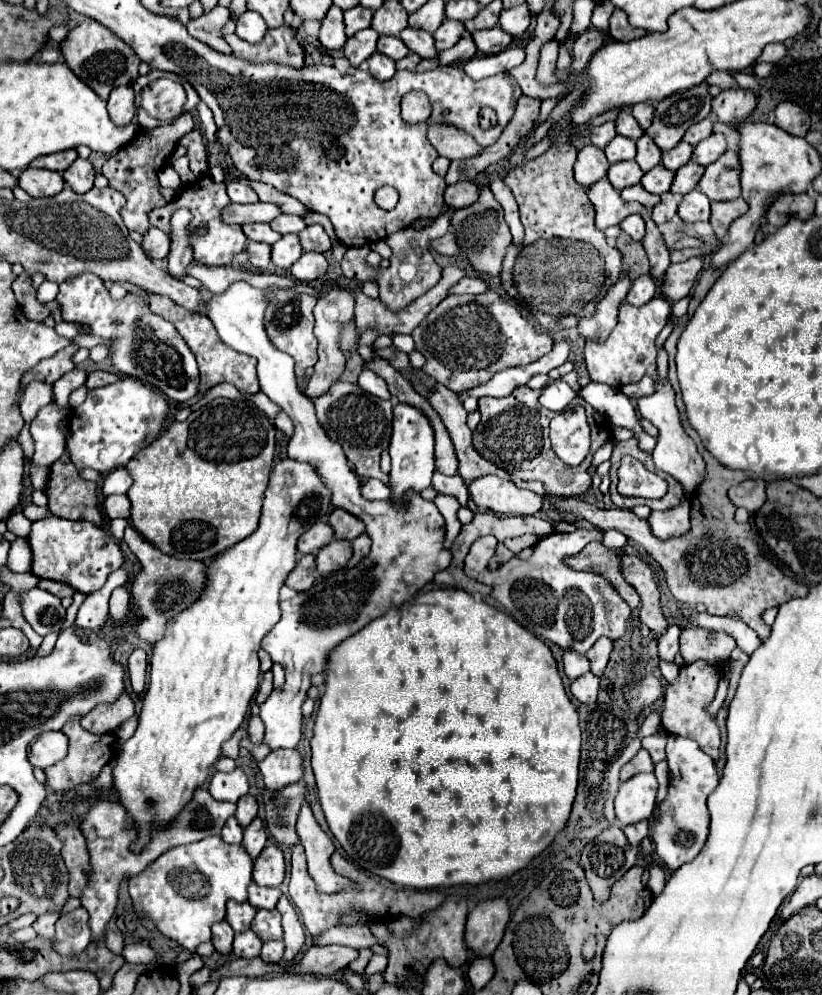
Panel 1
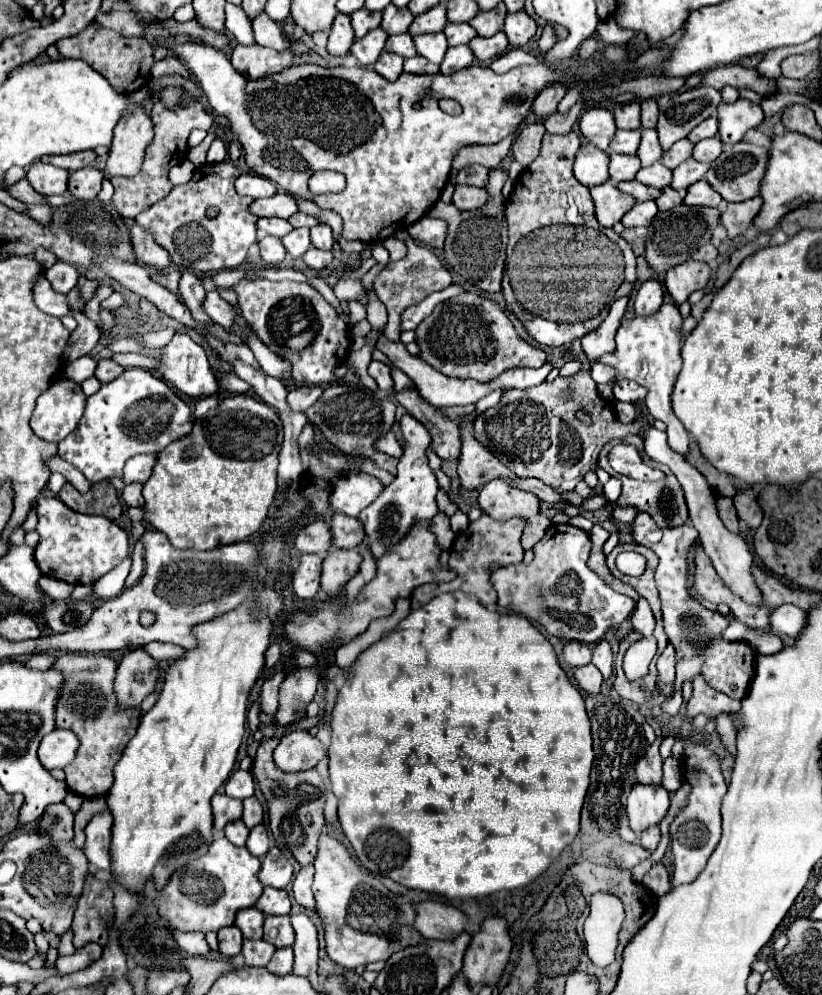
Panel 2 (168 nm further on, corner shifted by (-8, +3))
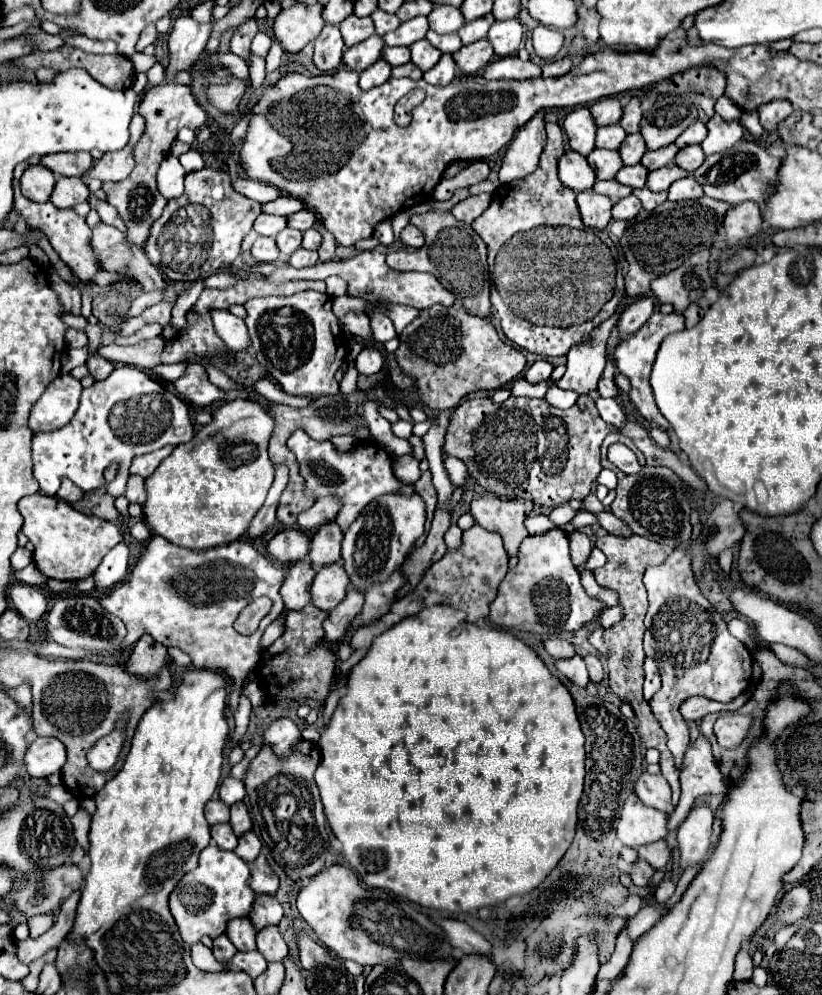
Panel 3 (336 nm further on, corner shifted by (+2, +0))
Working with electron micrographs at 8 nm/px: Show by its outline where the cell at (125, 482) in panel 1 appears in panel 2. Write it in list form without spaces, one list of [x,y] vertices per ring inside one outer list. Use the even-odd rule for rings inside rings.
[[[137,454],[137,456],[129,458],[127,466],[125,466],[125,474],[123,474],[125,484],[147,482],[147,478],[153,472],[155,462],[157,462],[157,454]]]

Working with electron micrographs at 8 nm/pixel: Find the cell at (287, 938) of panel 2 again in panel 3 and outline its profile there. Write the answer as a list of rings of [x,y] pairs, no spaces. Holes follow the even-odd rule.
[[[265,927],[257,933],[257,949],[263,953],[267,961],[283,961],[289,953],[285,939],[281,937],[277,927]]]

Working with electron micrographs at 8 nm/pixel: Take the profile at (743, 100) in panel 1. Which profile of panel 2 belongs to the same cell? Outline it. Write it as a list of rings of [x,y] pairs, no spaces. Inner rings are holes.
[[[739,98],[733,104],[721,104],[719,112],[719,138],[723,144],[737,144],[743,140],[747,130],[757,128],[763,120],[763,110]]]

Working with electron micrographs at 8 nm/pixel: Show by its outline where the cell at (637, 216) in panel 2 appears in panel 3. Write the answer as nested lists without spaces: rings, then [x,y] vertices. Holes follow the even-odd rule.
[[[629,195],[625,199],[619,199],[613,205],[613,219],[615,221],[631,221],[639,211],[641,211],[641,201],[637,201],[637,197]]]

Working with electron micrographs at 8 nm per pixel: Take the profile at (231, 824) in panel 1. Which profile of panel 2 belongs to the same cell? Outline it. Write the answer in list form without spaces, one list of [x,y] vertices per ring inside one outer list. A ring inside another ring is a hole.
[[[235,820],[225,826],[225,838],[235,846],[245,846],[247,834],[249,834],[249,828],[243,826],[243,820]]]

